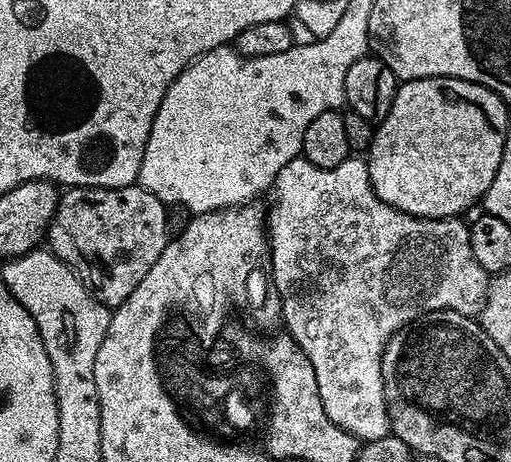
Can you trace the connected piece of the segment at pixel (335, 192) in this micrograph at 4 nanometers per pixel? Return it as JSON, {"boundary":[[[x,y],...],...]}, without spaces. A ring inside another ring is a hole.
{"boundary":[[[301,157],[288,161],[288,165],[284,165],[284,169],[280,169],[280,173],[274,178],[273,195],[274,200],[270,203],[270,211],[268,207],[268,242],[270,244],[268,274],[282,302],[282,323],[285,330],[300,345],[300,349],[304,349],[304,357],[312,361],[312,370],[316,373],[316,389],[320,389],[320,401],[324,404],[324,413],[328,413],[328,417],[332,417],[332,421],[336,421],[340,429],[352,433],[363,444],[376,441],[377,438],[384,438],[391,434],[382,380],[382,358],[387,341],[434,311],[455,311],[461,315],[474,317],[481,312],[482,304],[486,302],[488,273],[480,265],[480,261],[476,261],[476,256],[472,253],[469,226],[465,222],[462,224],[463,220],[458,217],[425,219],[412,217],[400,209],[392,209],[392,205],[376,197],[376,189],[372,189],[372,181],[368,177],[366,159],[362,157],[345,159],[332,169],[320,169]]]}

